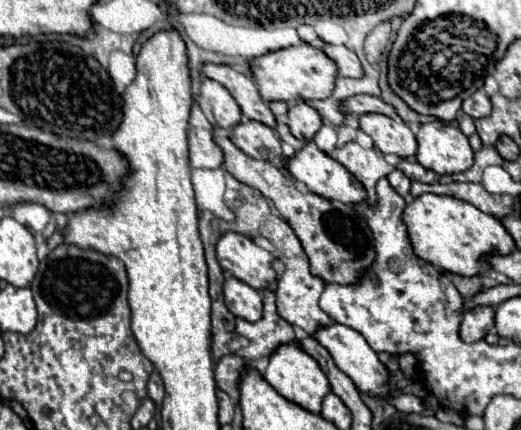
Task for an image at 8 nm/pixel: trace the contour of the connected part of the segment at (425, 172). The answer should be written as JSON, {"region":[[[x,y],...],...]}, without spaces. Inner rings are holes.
{"region":[[[403,159],[403,161],[397,165],[397,169],[401,169],[411,181],[421,181],[421,183],[435,183],[435,181],[437,181],[437,173],[421,167],[419,163],[409,163],[409,161]]]}

